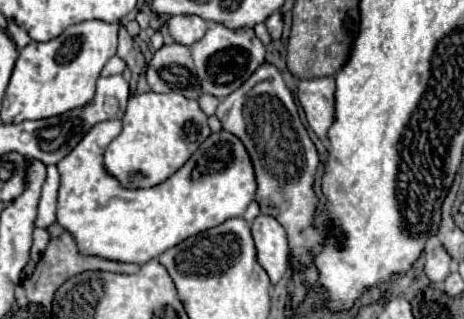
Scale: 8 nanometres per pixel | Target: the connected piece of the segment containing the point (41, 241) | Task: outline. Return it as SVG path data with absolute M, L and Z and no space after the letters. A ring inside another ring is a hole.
M34 229L34 245L32 245L32 255L30 255L30 263L26 265L26 269L24 269L24 273L26 275L30 275L32 271L34 271L34 265L38 263L38 259L42 257L42 251L46 249L46 245L48 245L48 241L50 241L50 235L44 231L44 229Z

